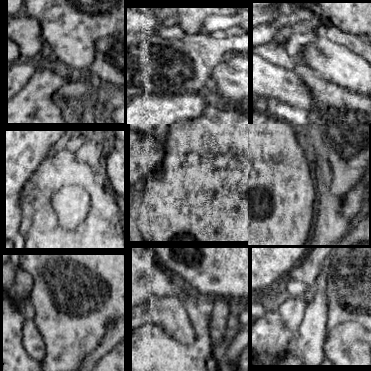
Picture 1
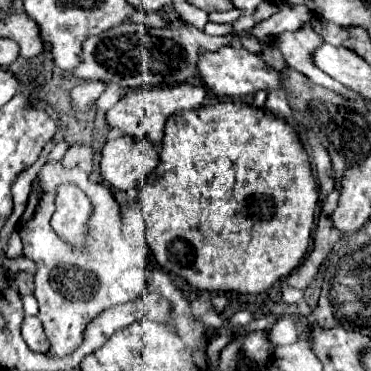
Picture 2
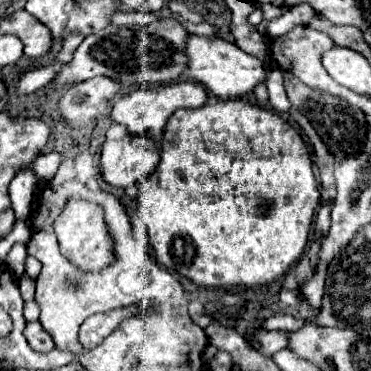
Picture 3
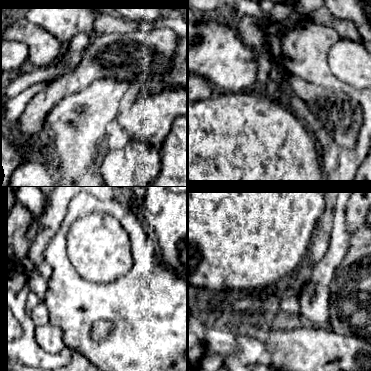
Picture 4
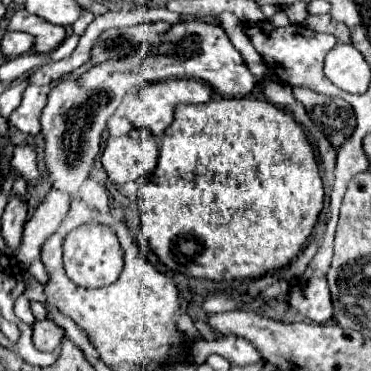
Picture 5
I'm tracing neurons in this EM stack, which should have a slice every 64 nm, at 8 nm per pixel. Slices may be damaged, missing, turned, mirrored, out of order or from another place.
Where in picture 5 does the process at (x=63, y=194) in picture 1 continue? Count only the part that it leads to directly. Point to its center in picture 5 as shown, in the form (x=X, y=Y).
(x=93, y=257)

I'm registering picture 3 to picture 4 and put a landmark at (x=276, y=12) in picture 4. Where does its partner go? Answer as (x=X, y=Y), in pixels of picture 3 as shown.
(x=273, y=18)

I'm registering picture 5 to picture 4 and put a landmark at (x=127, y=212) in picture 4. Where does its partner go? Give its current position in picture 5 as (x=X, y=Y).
(x=120, y=211)

